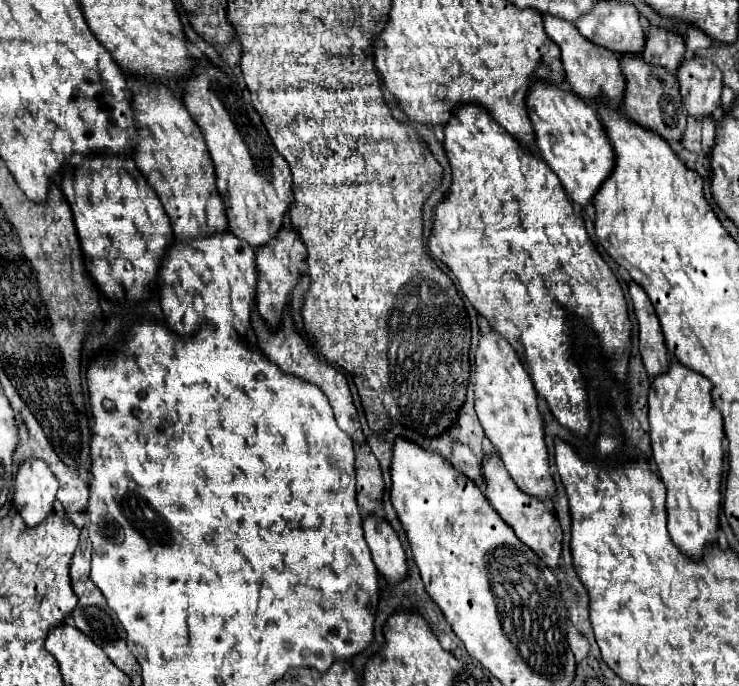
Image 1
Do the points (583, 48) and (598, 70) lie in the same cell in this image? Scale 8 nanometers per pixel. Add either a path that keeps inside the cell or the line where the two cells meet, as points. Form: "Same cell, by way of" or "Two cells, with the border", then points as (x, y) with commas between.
Same cell, by way of (583, 63)

